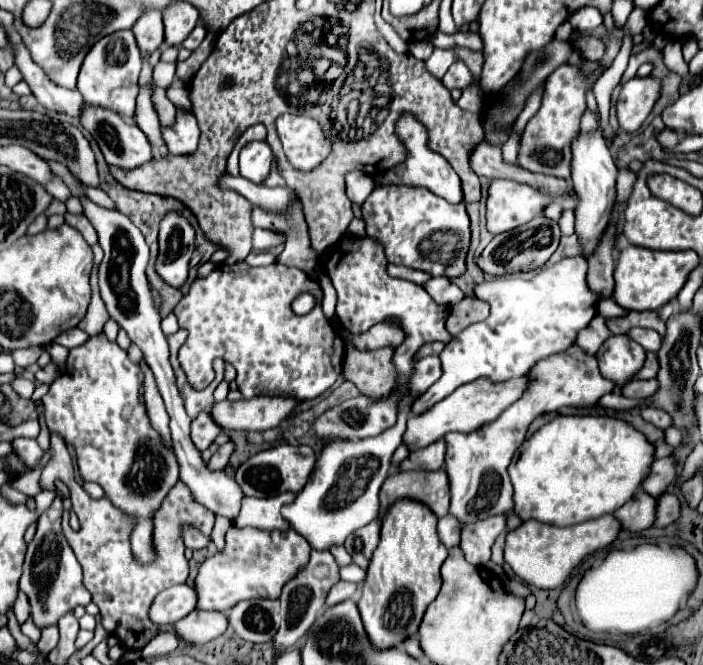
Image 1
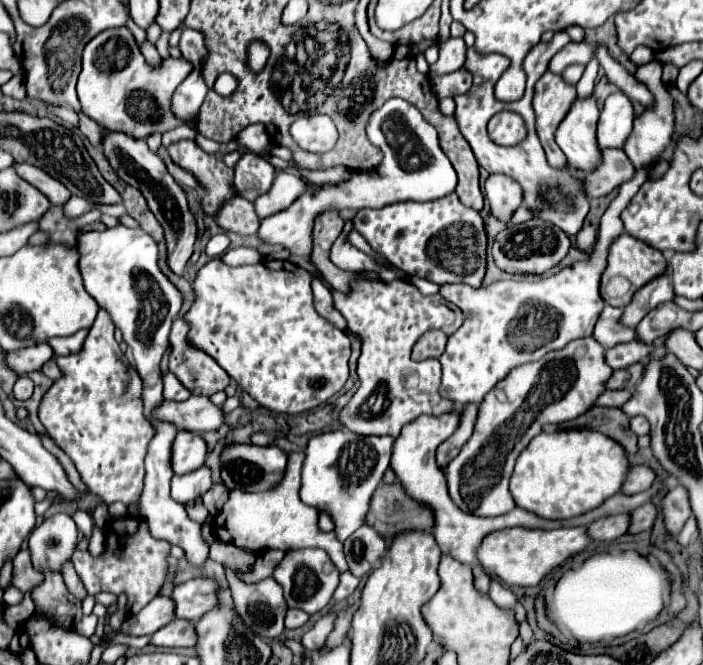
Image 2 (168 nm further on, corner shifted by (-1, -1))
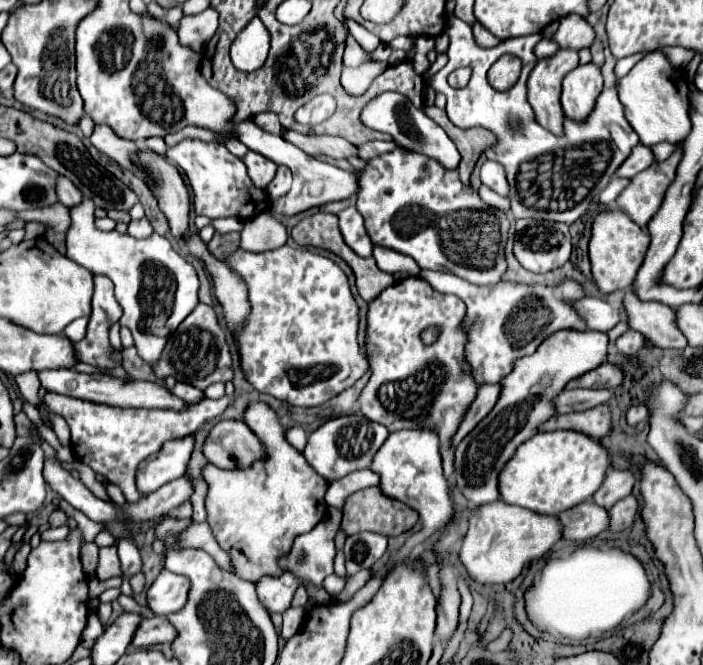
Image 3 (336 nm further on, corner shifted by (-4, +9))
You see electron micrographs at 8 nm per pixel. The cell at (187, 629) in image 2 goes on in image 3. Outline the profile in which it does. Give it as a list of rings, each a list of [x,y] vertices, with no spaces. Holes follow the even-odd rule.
[[[155,615],[151,619],[141,621],[131,645],[149,647],[149,645],[157,645],[157,643],[171,643],[175,639],[175,635],[177,635],[177,631],[173,629],[173,625],[169,625],[169,621],[165,617]]]

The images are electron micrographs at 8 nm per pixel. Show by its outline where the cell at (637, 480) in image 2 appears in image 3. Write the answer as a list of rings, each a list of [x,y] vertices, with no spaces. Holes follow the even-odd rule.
[[[607,471],[601,489],[597,489],[597,493],[593,495],[593,501],[603,509],[609,509],[609,505],[631,495],[633,483],[635,477],[631,471]]]

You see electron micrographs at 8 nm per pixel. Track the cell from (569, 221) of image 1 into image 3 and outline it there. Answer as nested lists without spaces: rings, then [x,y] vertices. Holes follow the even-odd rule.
[[[451,17],[447,23],[445,33],[449,35],[451,43],[447,49],[449,63],[431,79],[435,91],[447,97],[447,115],[449,119],[461,127],[485,127],[491,129],[499,143],[485,151],[487,159],[493,159],[505,167],[505,175],[509,181],[509,195],[511,201],[511,215],[515,219],[545,219],[545,221],[561,221],[561,223],[575,223],[581,215],[589,209],[595,197],[609,185],[611,177],[621,167],[621,161],[629,157],[633,147],[639,143],[637,133],[631,129],[623,115],[623,105],[617,97],[615,89],[603,89],[593,113],[581,123],[575,119],[565,119],[563,135],[555,137],[535,121],[535,113],[527,101],[527,77],[537,57],[533,55],[533,47],[541,41],[541,35],[527,35],[501,41],[493,49],[483,49],[475,43],[471,25]],[[513,53],[523,61],[523,71],[515,87],[509,91],[495,91],[487,83],[487,69],[493,65],[501,55]],[[459,67],[471,67],[471,79],[465,87],[453,89],[447,83],[451,71]]]

